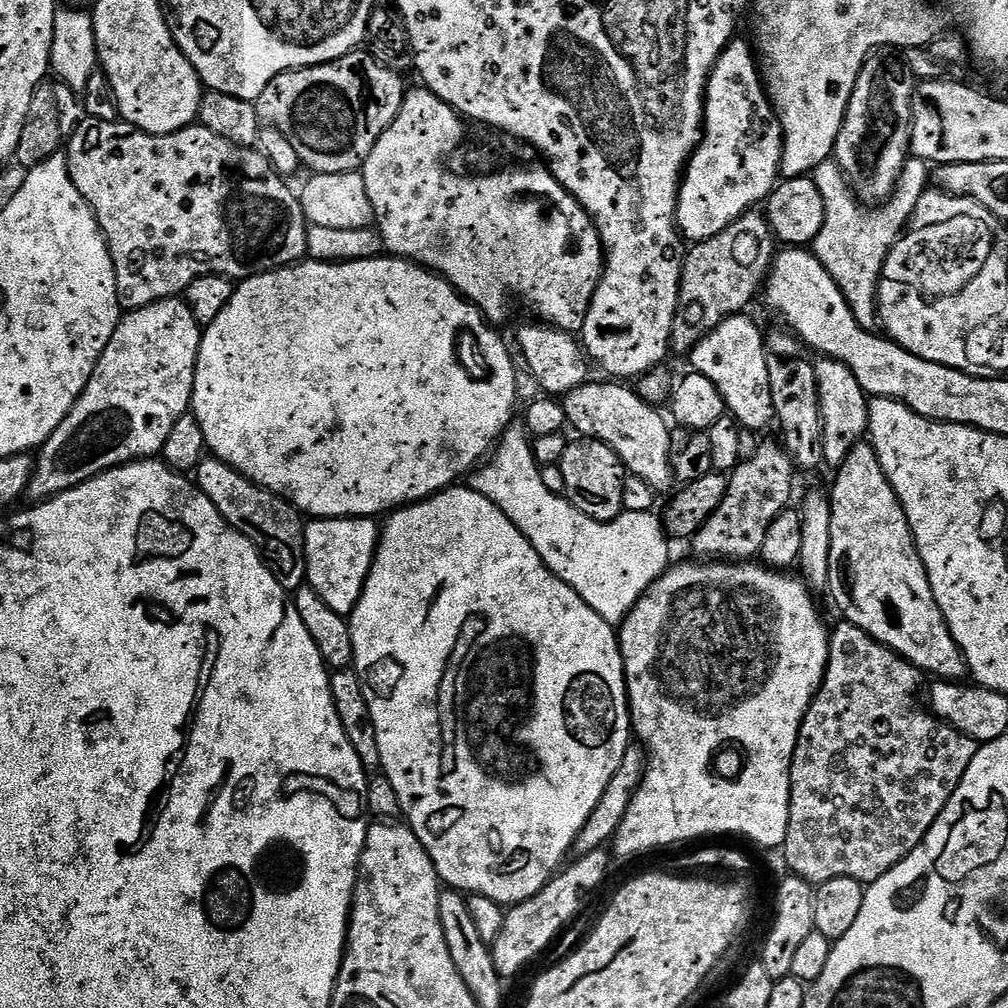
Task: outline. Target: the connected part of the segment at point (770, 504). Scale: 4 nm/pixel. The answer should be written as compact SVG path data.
M761 443L754 458L743 461L728 476L728 489L711 518L691 537L690 545L704 558L731 558L748 562L759 557L767 531L792 500L794 465L779 443Z

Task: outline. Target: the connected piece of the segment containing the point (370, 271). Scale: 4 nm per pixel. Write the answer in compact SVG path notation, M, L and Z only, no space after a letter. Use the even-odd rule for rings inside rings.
M381 254L368 260L350 260L344 263L308 258L303 262L277 266L271 270L262 270L249 280L239 281L230 302L226 302L218 318L214 318L203 329L200 349L196 355L196 372L192 375L190 412L196 417L205 449L215 459L226 462L226 466L238 470L259 488L288 501L297 513L304 515L305 512L305 517L308 518L376 518L379 517L379 512L391 513L463 481L460 479L464 475L465 479L495 449L504 431L513 423L512 411L516 408L516 364L512 361L511 350L495 331L499 332L443 277L408 260ZM456 336L468 336L468 340L476 344L476 352L480 352L480 356L484 356L484 364L492 368L492 372L488 372L488 380L472 384L472 380L468 380L468 372L448 372L448 356L452 356L452 344L456 344Z

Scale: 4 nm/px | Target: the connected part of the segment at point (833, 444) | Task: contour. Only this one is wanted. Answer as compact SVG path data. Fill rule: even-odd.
M820 358L815 361L820 417L824 423L824 458L827 467L839 469L854 445L865 439L868 431L868 402L858 378L842 362Z

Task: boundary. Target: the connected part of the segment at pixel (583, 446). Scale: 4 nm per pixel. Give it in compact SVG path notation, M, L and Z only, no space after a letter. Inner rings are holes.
M576 438L569 443L566 454L562 454L559 466L564 483L563 495L575 508L582 510L582 514L606 521L624 511L622 494L626 469L613 448L600 440Z

